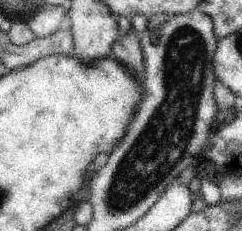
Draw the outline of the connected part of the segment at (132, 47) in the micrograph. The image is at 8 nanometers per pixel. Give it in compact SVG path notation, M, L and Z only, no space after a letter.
M130 29L128 33L118 36L109 54L127 66L137 77L142 78L145 69L143 50L139 39L139 33Z

